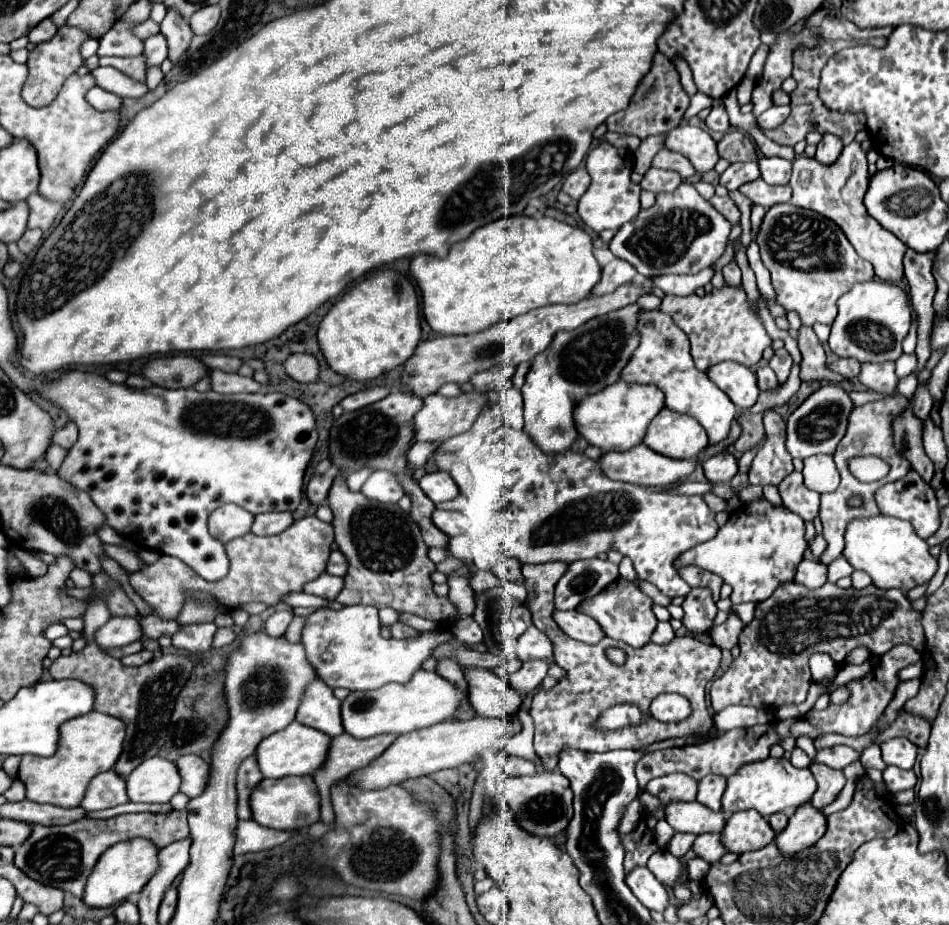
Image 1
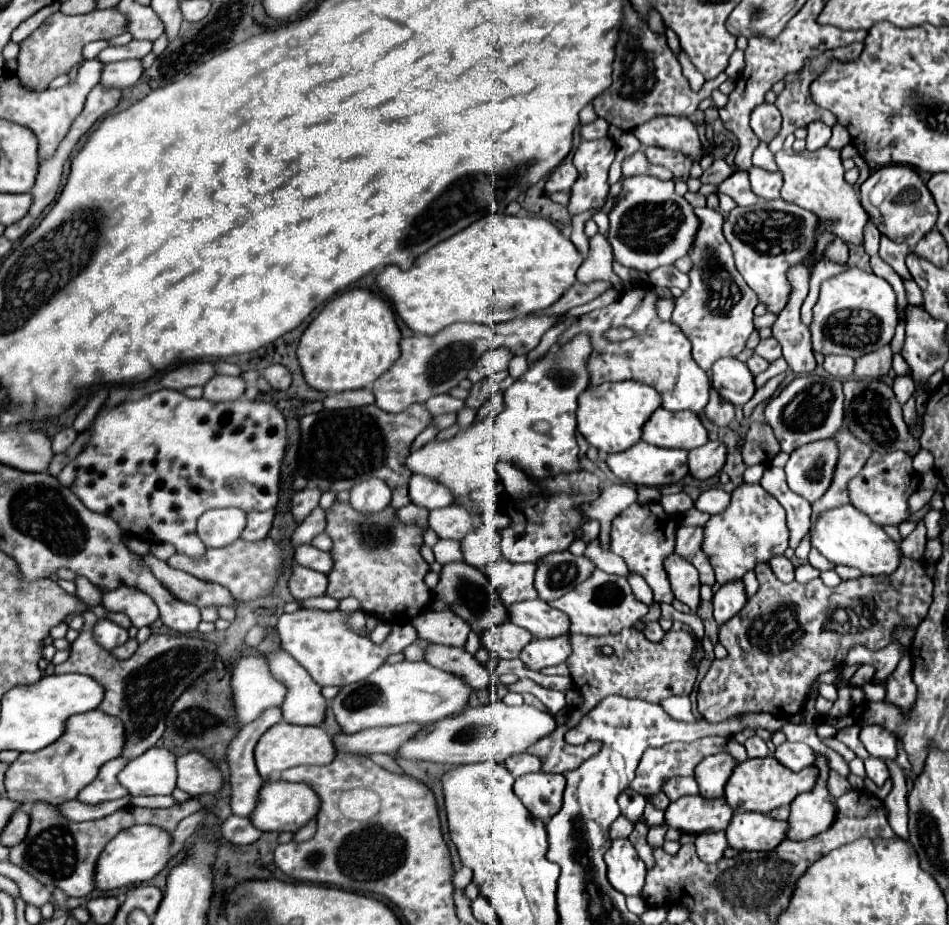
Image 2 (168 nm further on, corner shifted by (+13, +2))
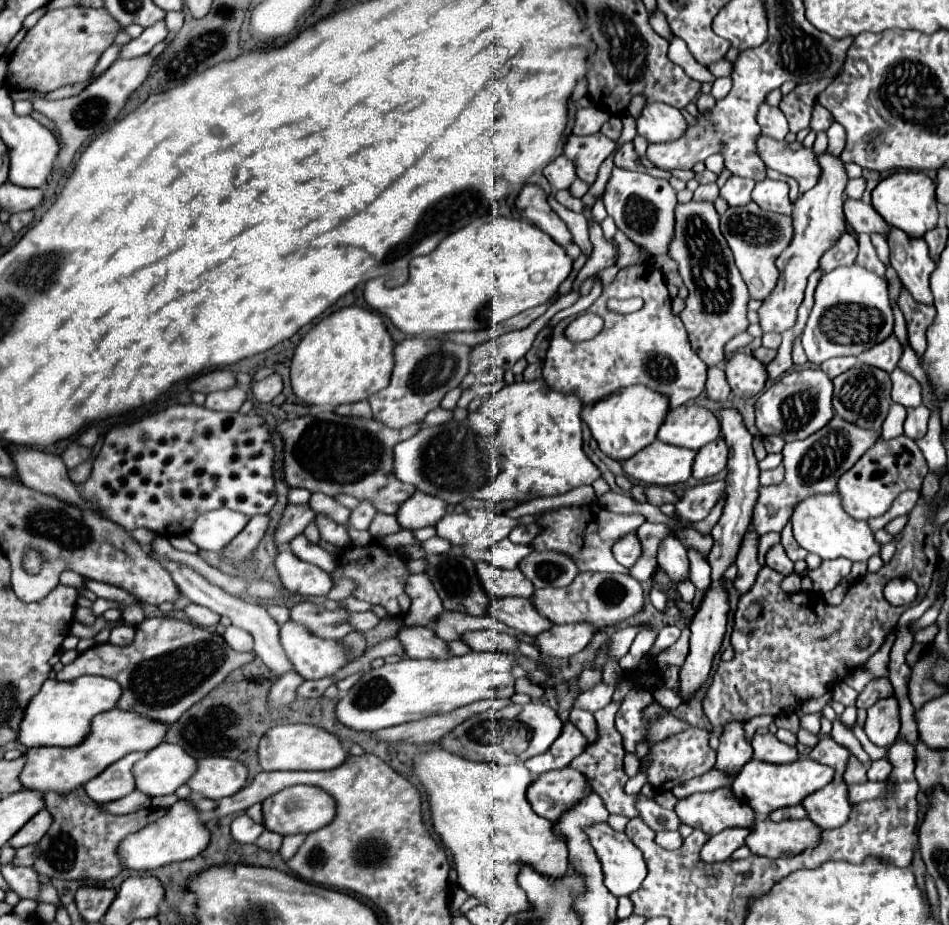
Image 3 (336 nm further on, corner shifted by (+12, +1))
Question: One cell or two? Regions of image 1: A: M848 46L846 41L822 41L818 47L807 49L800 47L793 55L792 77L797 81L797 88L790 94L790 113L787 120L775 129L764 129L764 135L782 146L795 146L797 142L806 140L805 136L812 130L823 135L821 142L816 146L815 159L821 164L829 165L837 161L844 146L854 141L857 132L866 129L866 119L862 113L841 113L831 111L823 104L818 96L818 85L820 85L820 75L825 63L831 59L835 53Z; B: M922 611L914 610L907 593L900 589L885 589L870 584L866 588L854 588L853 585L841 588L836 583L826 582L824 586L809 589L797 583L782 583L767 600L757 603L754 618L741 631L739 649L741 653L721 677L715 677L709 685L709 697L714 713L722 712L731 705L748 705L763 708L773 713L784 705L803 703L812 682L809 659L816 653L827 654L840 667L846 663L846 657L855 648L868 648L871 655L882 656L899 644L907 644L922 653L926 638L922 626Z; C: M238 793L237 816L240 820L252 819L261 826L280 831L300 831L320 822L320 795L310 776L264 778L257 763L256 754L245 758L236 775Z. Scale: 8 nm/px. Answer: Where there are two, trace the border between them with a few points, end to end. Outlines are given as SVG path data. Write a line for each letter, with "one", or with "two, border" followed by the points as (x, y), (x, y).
A: two, border (822, 134), (825, 132), (834, 133), (844, 145)
B: one
C: two, border (264, 778), (249, 796), (252, 818)

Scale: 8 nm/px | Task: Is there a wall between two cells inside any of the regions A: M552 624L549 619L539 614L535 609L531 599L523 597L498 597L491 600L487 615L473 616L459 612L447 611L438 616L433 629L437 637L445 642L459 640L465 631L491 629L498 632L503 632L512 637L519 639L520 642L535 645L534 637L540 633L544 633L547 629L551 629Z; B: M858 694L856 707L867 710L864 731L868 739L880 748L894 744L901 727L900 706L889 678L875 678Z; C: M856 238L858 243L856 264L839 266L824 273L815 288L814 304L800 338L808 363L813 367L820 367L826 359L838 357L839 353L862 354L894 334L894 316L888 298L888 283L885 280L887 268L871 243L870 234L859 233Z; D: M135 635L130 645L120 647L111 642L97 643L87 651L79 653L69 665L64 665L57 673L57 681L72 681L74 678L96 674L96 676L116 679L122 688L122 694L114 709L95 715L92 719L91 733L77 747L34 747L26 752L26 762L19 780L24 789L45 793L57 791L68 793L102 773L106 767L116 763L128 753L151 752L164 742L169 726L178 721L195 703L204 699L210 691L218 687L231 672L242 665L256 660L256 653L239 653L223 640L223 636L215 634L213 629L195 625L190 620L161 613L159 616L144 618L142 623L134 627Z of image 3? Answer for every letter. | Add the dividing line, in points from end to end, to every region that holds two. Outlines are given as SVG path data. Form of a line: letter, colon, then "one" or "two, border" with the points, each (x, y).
A: two, border (488, 614), (496, 620), (533, 637)
B: two, border (893, 695), (890, 694), (879, 698), (867, 710)
C: two, border (856, 264), (862, 265), (884, 279)
D: two, border (116, 708), (132, 710), (169, 725)

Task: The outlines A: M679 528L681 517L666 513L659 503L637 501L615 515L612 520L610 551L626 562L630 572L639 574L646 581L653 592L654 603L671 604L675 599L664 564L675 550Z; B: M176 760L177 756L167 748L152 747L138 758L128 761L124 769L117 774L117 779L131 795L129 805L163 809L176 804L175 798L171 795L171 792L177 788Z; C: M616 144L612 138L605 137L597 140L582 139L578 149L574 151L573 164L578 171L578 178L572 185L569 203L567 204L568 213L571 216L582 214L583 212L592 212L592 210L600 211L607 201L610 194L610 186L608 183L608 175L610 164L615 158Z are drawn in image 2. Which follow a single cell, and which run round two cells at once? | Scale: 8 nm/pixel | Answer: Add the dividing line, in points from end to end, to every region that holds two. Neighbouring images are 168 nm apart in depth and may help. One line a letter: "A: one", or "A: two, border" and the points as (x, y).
A: one
B: two, border (170, 795), (134, 795), (131, 797)
C: one

